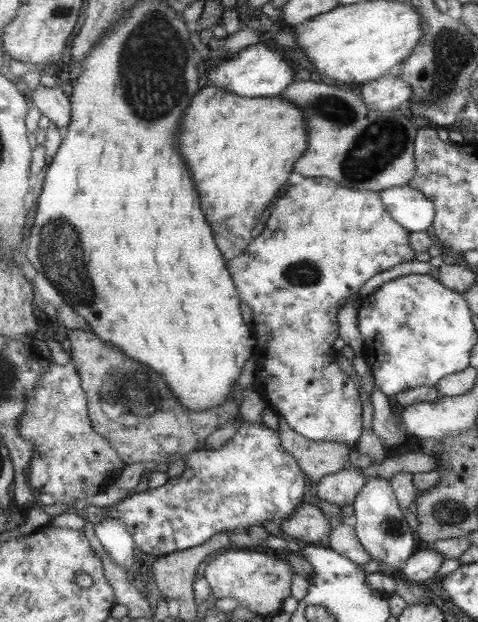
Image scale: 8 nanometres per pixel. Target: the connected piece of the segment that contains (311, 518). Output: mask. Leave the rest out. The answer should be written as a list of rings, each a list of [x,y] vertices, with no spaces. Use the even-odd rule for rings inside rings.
[[[310,500],[303,503],[296,515],[282,522],[281,530],[286,538],[295,538],[298,542],[318,545],[324,537],[329,538],[335,528],[332,521]]]

